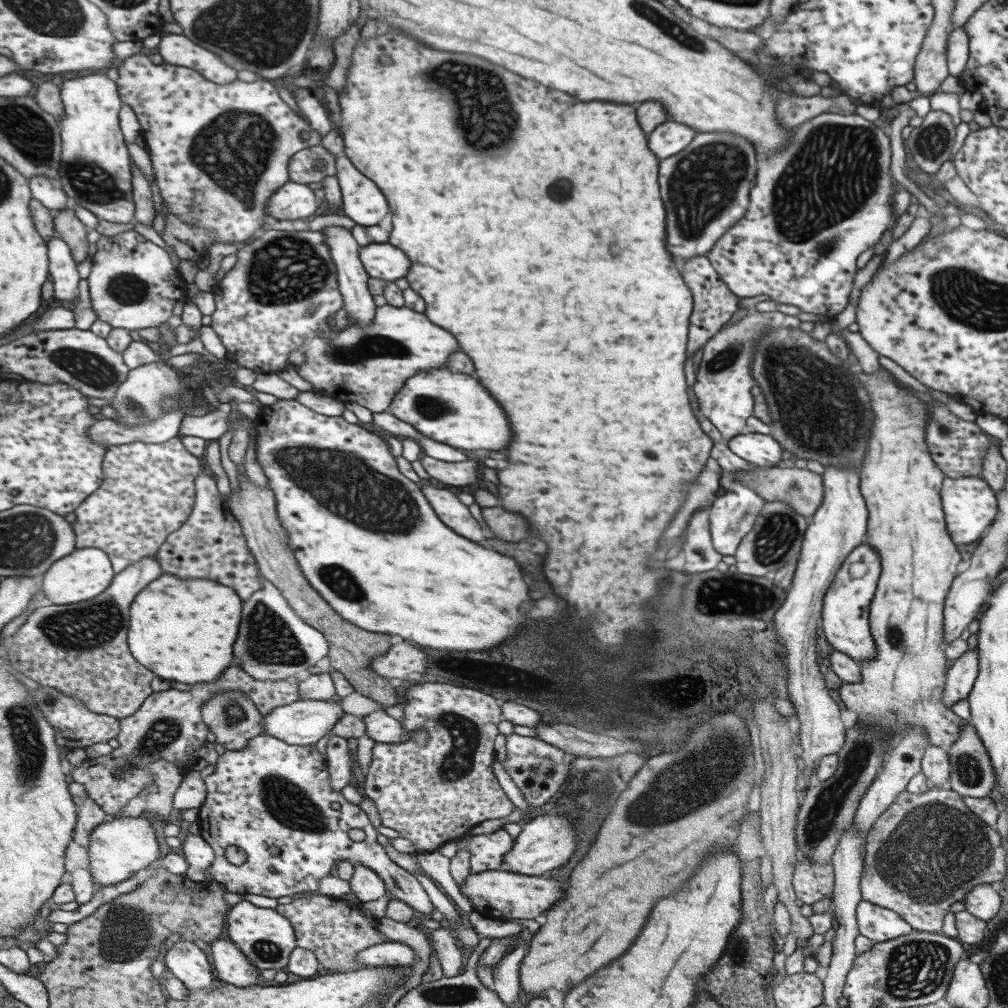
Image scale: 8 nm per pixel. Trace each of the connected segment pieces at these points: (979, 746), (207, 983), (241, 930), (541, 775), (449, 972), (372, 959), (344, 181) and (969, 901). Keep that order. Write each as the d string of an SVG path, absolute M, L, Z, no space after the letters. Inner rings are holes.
M965 724L959 738L946 747L949 761L947 788L961 797L983 798L996 786L995 768L973 726Z
M180 939L164 952L167 974L173 975L190 990L210 990L215 986L215 972L209 956L197 944Z
M242 900L229 913L228 938L233 941L259 970L286 970L292 952L298 947L297 935L292 922L276 908L260 908L253 902Z
M515 733L506 736L505 748L506 754L502 767L521 791L525 802L539 810L565 780L565 774L567 774L567 766L563 764L565 752L561 752L559 748L537 737L525 737Z
M447 927L431 929L429 936L433 944L433 951L439 961L444 977L457 976L461 968L461 953L455 944L454 932Z
M386 941L358 954L358 960L365 967L404 966L413 962L413 951L406 944Z
M345 153L338 156L338 179L344 196L342 209L356 225L375 226L380 225L381 220L387 214L387 202L385 194L379 190L379 186L369 180L369 177L361 172Z
M990 884L975 885L965 894L965 912L979 920L988 921L999 910L1000 897Z

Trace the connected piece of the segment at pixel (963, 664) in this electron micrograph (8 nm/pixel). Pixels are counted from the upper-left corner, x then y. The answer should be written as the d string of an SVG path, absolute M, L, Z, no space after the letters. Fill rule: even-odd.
M967 650L956 658L948 670L942 701L951 706L957 700L963 700L969 694L977 676L979 661L977 650Z

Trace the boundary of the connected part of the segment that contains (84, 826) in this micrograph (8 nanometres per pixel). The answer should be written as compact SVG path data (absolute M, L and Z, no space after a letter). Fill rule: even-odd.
M73 781L72 791L78 806L78 823L74 840L81 846L89 846L92 841L93 831L105 822L107 813L102 806L90 797L84 784Z

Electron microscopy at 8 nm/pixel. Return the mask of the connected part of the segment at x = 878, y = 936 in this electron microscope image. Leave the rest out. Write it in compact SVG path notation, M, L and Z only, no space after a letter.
M863 899L856 909L856 921L860 935L873 943L891 941L911 932L909 923L905 922L896 911L875 906Z

